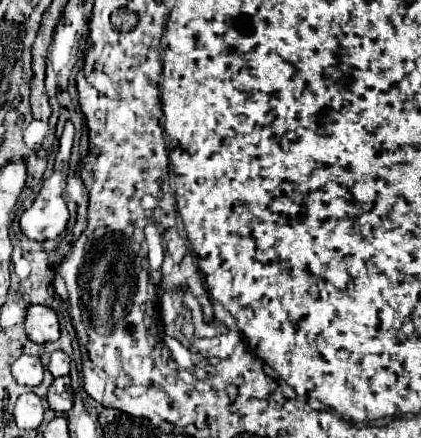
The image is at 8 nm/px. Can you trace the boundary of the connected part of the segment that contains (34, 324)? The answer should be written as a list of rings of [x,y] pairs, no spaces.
[[[42,304],[28,306],[26,334],[36,344],[46,344],[46,342],[58,340],[60,338],[60,328],[58,328],[56,312],[48,306],[42,306]]]

